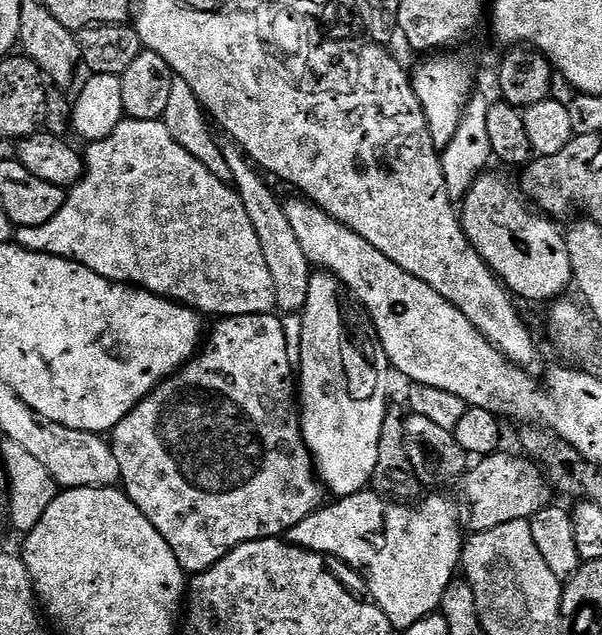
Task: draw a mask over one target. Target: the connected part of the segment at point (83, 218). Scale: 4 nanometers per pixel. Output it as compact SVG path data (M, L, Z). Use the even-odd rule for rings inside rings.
M123 118L121 123L116 125L116 129L112 129L112 133L103 139L95 139L89 144L90 148L84 151L84 170L82 179L76 186L66 191L66 200L60 209L60 213L56 213L56 217L52 217L52 221L44 221L44 225L32 225L31 227L20 227L16 231L16 242L19 247L35 251L36 253L44 253L45 255L55 255L61 259L71 259L73 263L84 265L88 269L92 269L92 273L100 273L100 277L110 279L113 283L128 283L136 287L143 287L145 291L151 291L154 295L162 295L165 299L170 299L173 303L181 303L183 307L191 307L194 311L201 313L203 316L214 315L213 317L225 317L228 315L269 315L277 308L276 288L272 285L272 273L268 271L268 264L264 261L264 249L260 249L260 237L256 237L256 229L252 225L251 218L248 217L247 210L244 209L244 201L240 201L237 191L223 176L212 173L204 165L200 165L200 161L196 161L196 157L192 157L192 153L188 153L188 149L184 149L184 145L180 145L172 137L172 133L168 133L168 129L161 121L153 119L152 121L136 121L135 119Z

